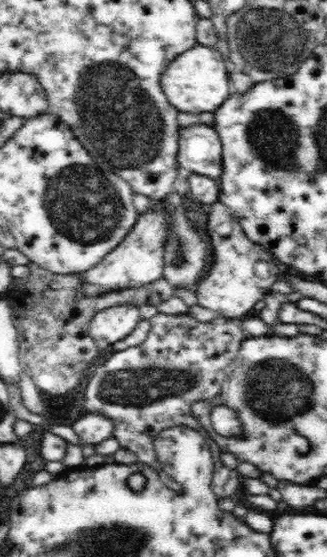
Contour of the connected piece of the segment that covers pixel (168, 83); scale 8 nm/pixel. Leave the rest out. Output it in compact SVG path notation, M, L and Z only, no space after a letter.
M199 42L184 50L184 53L180 53L168 64L161 75L161 86L168 101L177 107L178 111L194 114L202 111L212 112L212 109L216 109L233 89L224 55L216 46L208 47Z

